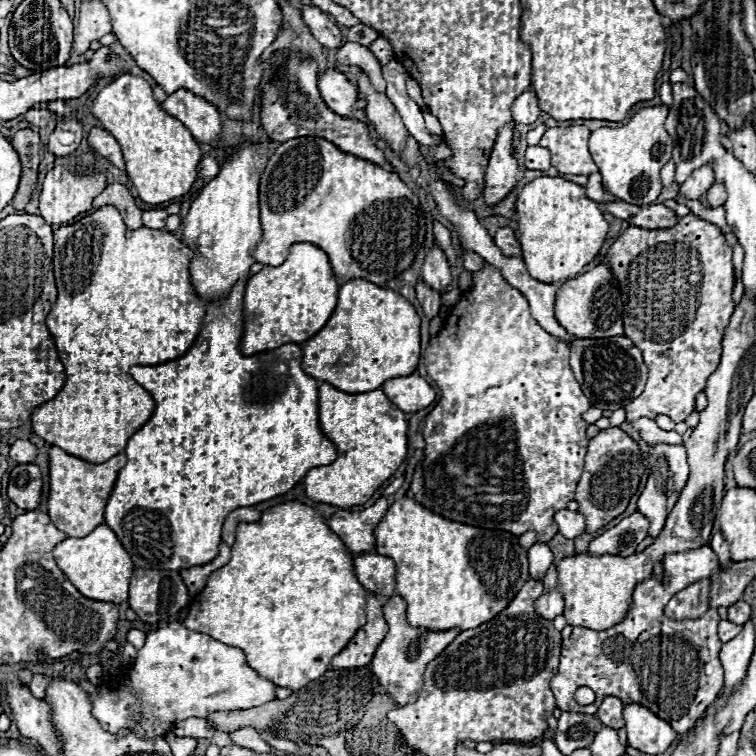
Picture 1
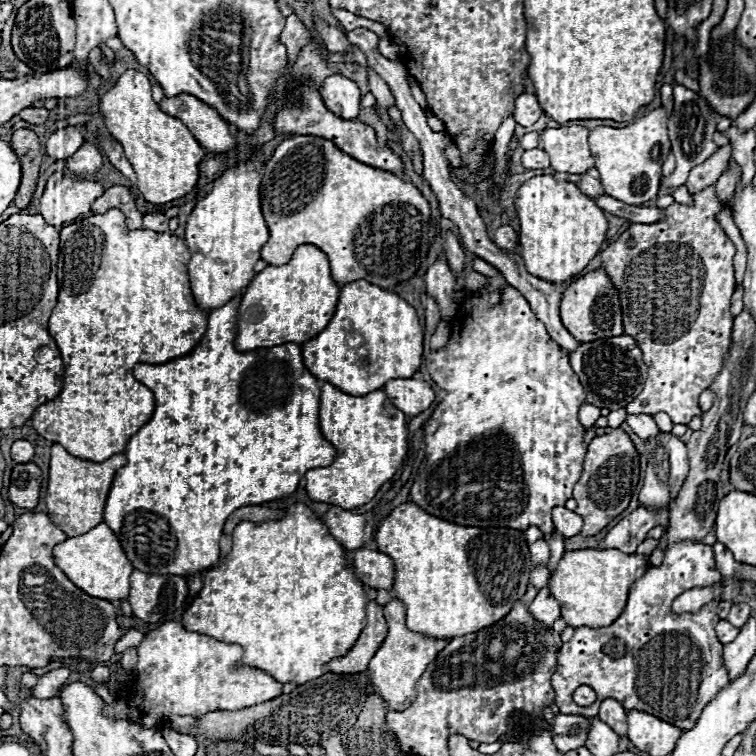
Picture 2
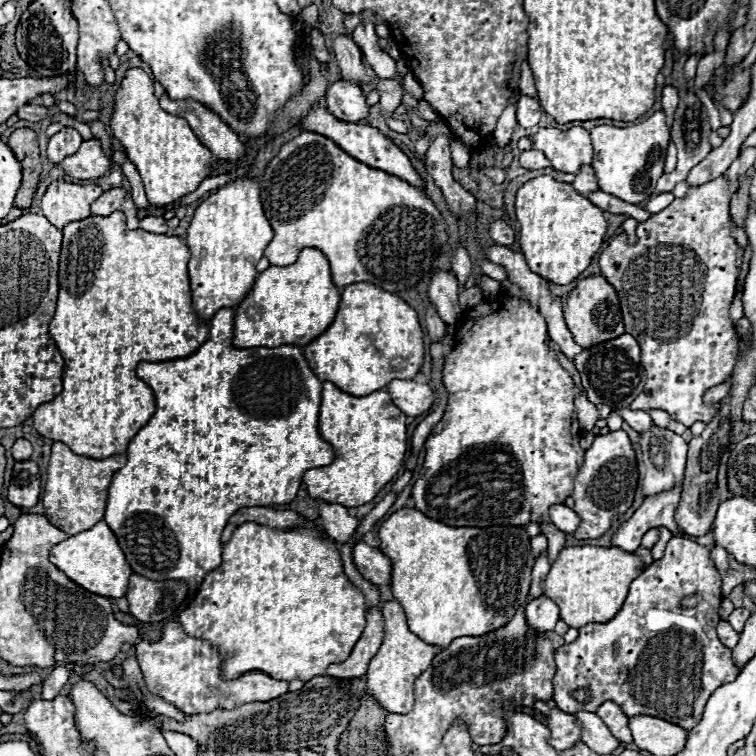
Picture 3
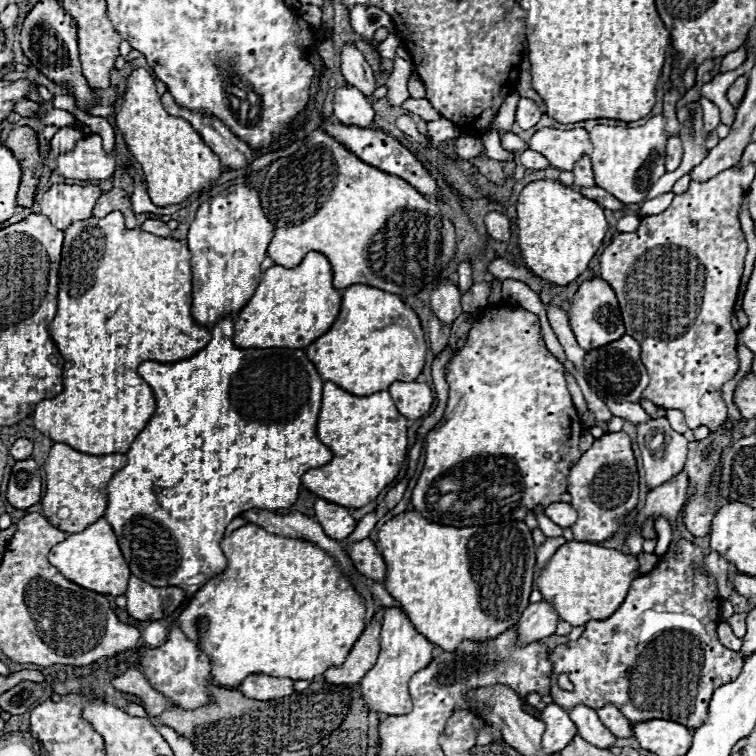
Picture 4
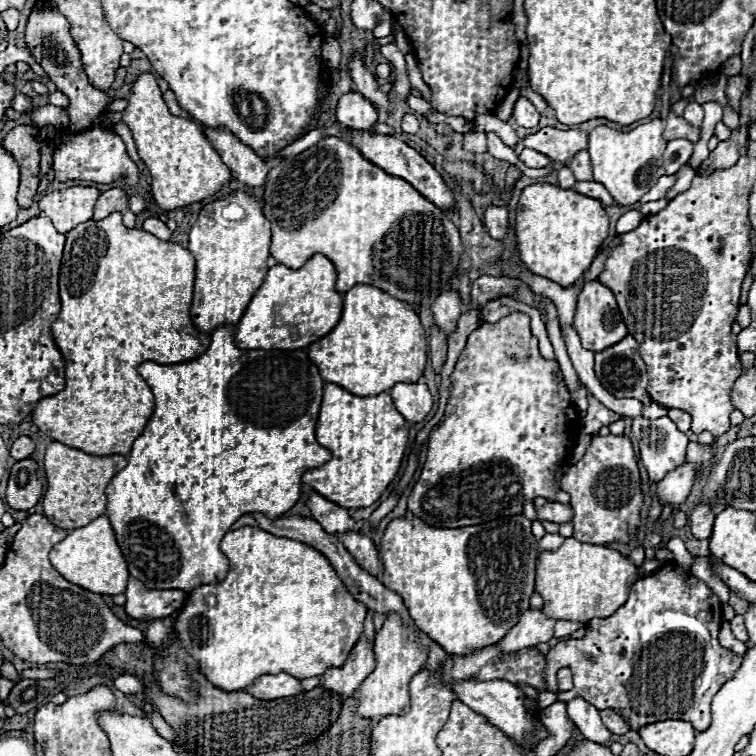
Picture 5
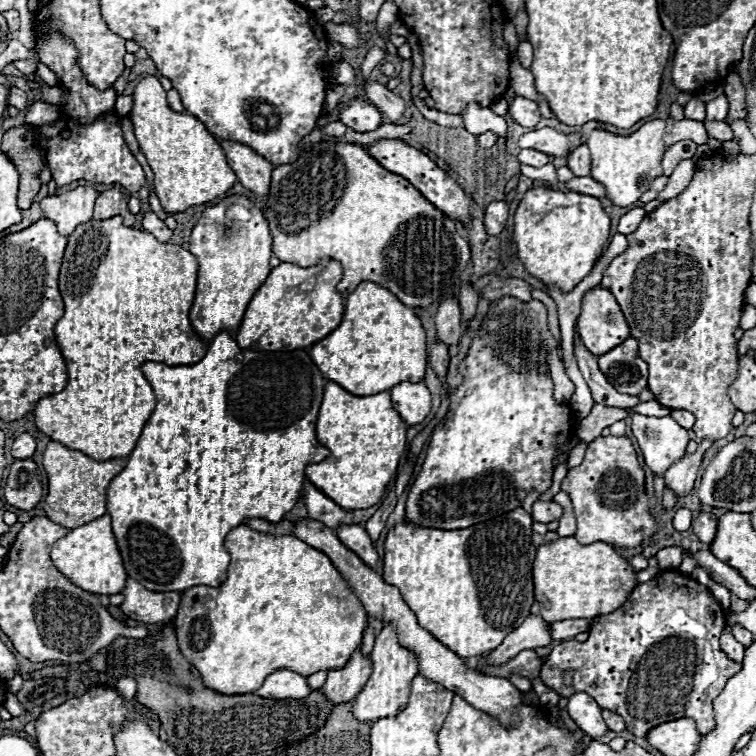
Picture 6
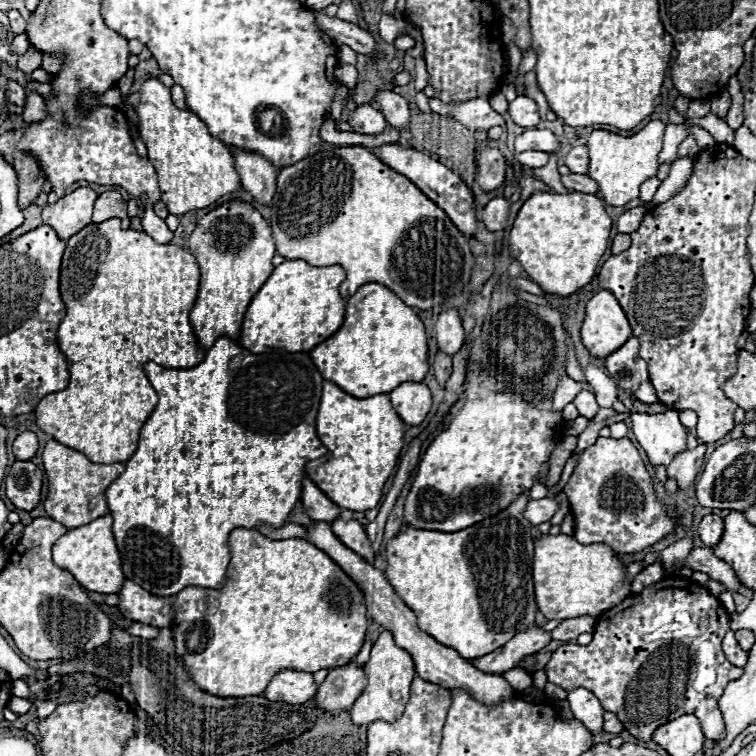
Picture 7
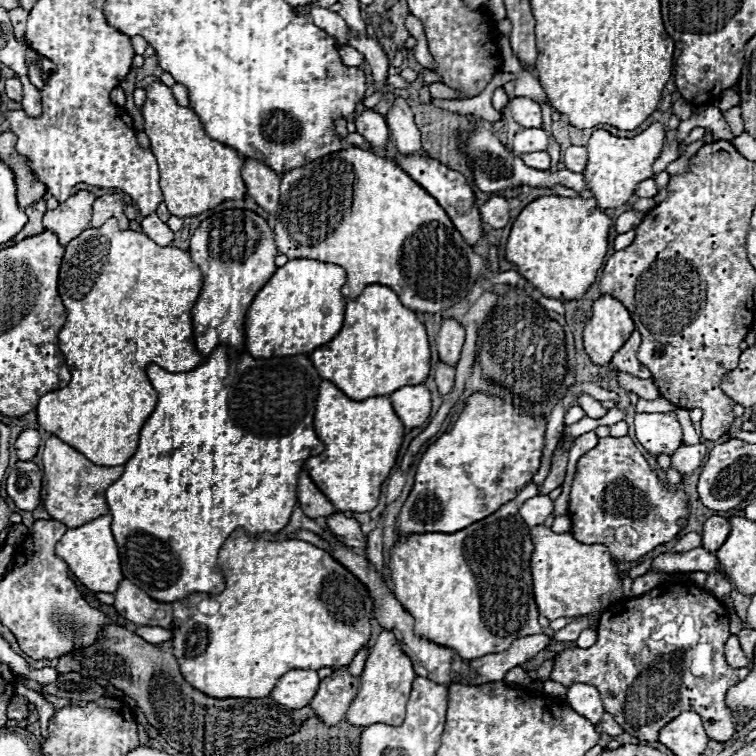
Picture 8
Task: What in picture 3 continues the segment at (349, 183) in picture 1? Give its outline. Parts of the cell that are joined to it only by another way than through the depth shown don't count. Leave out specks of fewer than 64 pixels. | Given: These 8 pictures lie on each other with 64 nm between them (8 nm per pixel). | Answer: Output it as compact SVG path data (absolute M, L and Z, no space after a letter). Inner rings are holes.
M304 132L282 146L280 154L268 164L260 180L260 194L266 218L274 228L274 238L264 250L270 264L290 266L298 260L304 248L318 248L328 256L332 280L340 288L356 282L368 282L386 292L408 290L434 272L434 258L450 242L444 216L424 192L398 176L358 162L336 142L316 132Z

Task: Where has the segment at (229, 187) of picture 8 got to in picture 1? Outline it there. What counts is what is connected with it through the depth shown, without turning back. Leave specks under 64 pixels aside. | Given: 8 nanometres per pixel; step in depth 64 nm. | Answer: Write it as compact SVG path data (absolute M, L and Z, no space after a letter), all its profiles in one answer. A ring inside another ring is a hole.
M130 72L118 76L96 96L92 114L102 122L104 130L120 142L128 178L144 202L162 204L190 192L198 174L196 166L202 158L202 150L188 128L166 114L152 98L152 86L144 78L132 76Z

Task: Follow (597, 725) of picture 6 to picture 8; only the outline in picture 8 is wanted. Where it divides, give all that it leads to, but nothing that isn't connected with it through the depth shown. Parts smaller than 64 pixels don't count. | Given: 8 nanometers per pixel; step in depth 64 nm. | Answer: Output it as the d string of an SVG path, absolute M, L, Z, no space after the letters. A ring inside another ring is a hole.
M576 682L576 684L568 686L566 700L576 712L580 712L592 724L600 722L600 716L604 714L604 708L602 708L602 698L600 698L600 692L598 692L596 686Z

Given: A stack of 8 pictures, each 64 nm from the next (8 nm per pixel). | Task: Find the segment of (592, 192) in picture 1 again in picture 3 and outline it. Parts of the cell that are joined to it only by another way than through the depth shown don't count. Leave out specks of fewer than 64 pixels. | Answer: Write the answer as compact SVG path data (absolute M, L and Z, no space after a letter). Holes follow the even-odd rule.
M584 164L578 174L576 174L576 180L572 182L572 186L580 192L580 194L586 194L586 192L594 192L598 188L596 184L596 176L594 176L594 168L590 164Z

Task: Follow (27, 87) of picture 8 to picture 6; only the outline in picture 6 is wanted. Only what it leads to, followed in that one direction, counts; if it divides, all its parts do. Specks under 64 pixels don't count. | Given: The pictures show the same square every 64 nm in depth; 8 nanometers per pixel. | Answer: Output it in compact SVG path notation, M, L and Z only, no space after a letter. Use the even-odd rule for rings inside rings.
M32 102L28 106L28 112L26 112L26 124L32 124L32 126L40 126L40 124L46 124L46 122L54 122L58 116L62 114L62 110L58 106L52 106L48 102Z

